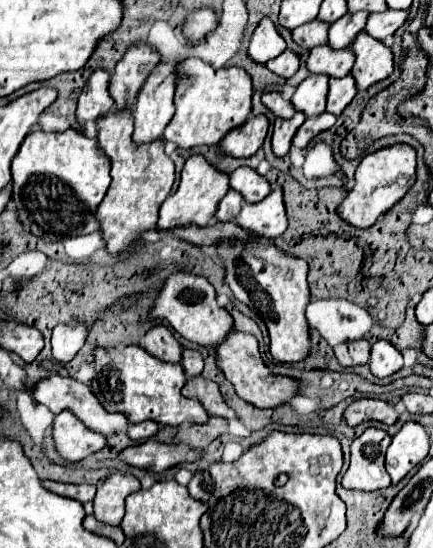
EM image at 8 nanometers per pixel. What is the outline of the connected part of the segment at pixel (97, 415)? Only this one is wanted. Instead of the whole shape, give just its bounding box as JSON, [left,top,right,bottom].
[35,376,129,436]

